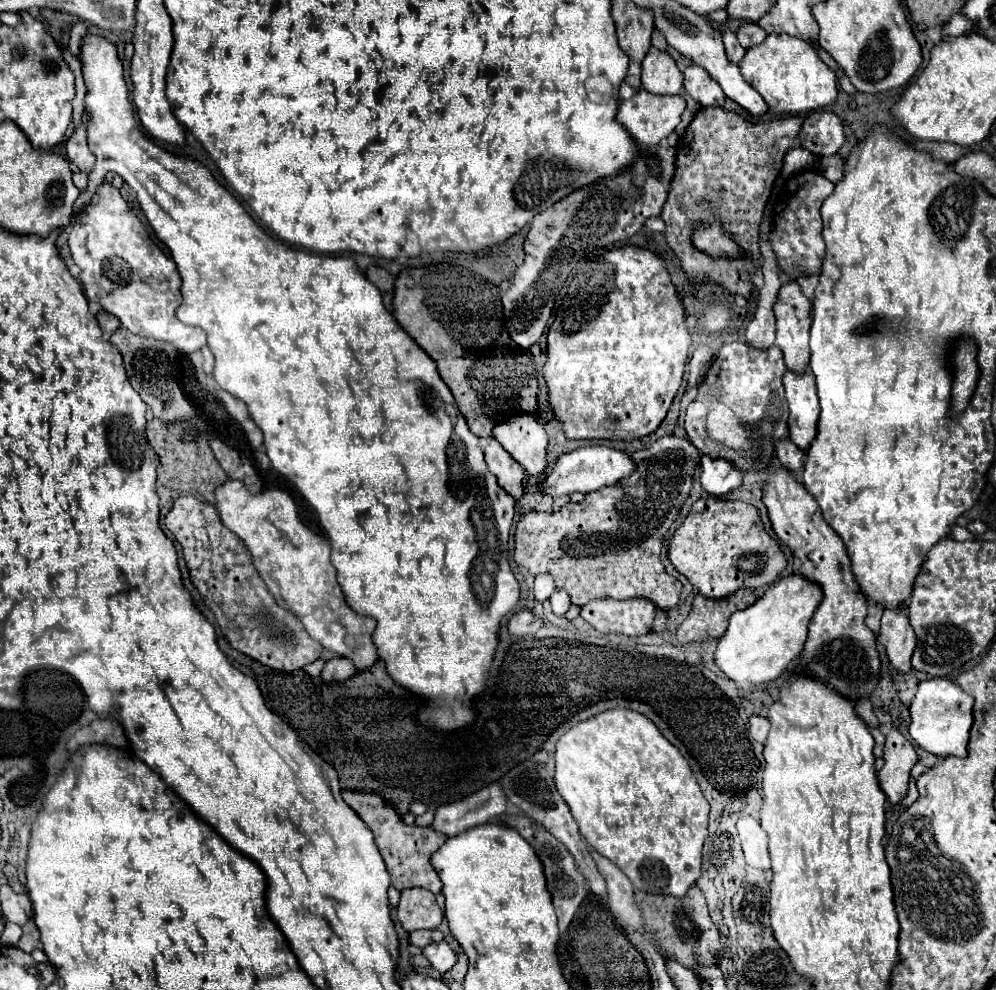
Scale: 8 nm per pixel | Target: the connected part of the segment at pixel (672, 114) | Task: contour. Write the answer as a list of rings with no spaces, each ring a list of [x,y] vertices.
[[[640,89],[634,97],[622,101],[616,119],[628,129],[628,133],[638,145],[642,145],[644,149],[652,149],[664,143],[664,139],[676,129],[684,109],[686,109],[686,101],[682,95],[654,95],[648,93],[646,89]]]

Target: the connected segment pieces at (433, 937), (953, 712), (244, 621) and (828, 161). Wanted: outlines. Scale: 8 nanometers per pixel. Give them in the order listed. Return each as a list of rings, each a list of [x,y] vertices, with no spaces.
[[[434,929],[434,931],[412,931],[412,935],[410,935],[410,943],[420,947],[420,949],[430,945],[430,943],[438,943],[442,939],[444,939],[444,935],[442,935],[440,929]]]
[[[934,677],[934,679],[918,683],[918,691],[910,705],[912,739],[922,749],[938,757],[948,757],[948,755],[966,757],[968,735],[972,727],[972,705],[974,705],[974,699],[968,693],[964,693],[958,683],[946,677]]]
[[[178,497],[170,509],[170,513],[166,515],[164,525],[172,531],[172,535],[176,537],[176,541],[182,547],[182,555],[190,573],[190,581],[192,585],[198,589],[204,605],[214,613],[216,623],[222,627],[226,641],[238,649],[240,653],[260,661],[266,667],[278,669],[278,671],[294,671],[294,669],[302,669],[308,663],[316,661],[322,655],[322,645],[318,641],[314,641],[304,625],[300,625],[300,619],[296,619],[296,615],[292,611],[288,611],[286,607],[278,605],[276,599],[272,597],[272,593],[268,591],[266,583],[262,581],[262,577],[258,575],[250,551],[246,549],[246,545],[220,521],[216,509],[196,497]]]
[[[834,155],[834,157],[822,157],[822,159],[820,159],[822,175],[824,175],[828,181],[832,181],[832,183],[836,183],[836,181],[842,177],[842,167],[844,167],[844,161],[842,161],[838,155]]]

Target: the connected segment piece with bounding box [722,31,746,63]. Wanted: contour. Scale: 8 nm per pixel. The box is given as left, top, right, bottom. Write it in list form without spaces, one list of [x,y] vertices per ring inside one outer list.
[[[724,31],[724,33],[722,33],[722,39],[724,39],[724,47],[726,47],[726,53],[728,53],[730,61],[732,61],[732,63],[738,63],[738,61],[744,57],[746,49],[738,43],[736,33],[732,33],[732,31]]]

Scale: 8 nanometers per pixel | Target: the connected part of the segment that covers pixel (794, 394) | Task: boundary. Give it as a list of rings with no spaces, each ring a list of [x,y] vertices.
[[[786,373],[784,389],[790,407],[788,439],[806,453],[818,433],[820,407],[816,397],[816,383],[812,381],[810,373],[804,373],[804,377],[796,377],[796,373]]]

